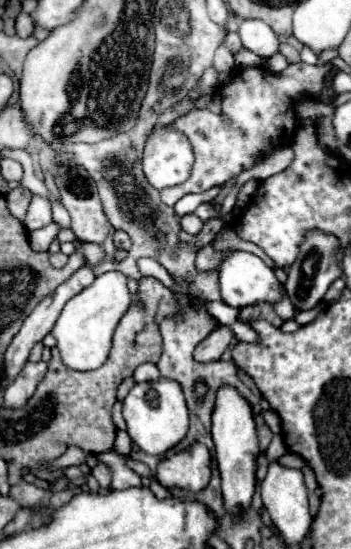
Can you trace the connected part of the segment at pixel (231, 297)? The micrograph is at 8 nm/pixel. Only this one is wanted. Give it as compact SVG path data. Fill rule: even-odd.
M232 251L220 265L218 269L218 277L220 277L220 293L222 293L222 301L228 303L230 307L242 309L248 305L258 305L258 303L268 303L268 305L276 305L278 301L282 301L282 283L278 281L278 277L274 275L274 271L256 255L252 253L244 253L244 251Z

